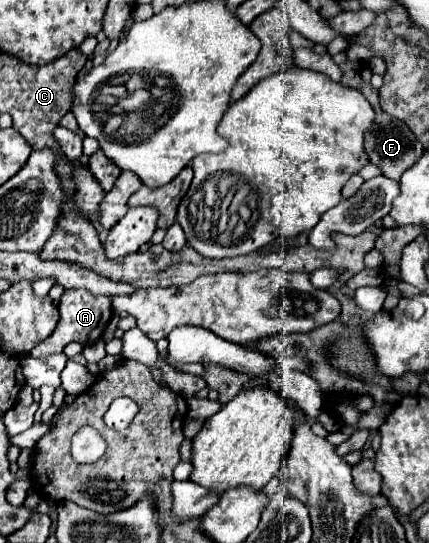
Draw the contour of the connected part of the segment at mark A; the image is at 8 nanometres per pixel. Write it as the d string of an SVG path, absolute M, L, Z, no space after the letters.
M84 289L64 291L58 309L60 309L60 323L58 323L58 327L54 329L54 333L52 333L48 339L44 339L42 343L38 343L38 345L30 351L32 357L46 357L46 355L62 353L62 349L64 349L68 343L72 343L72 341L78 341L78 343L82 343L82 345L92 345L92 343L96 343L96 341L102 337L102 333L104 333L108 321L110 321L112 315L114 315L114 311L112 311L112 299L110 299L110 297L94 297L94 295L90 295L88 291L84 291Z

